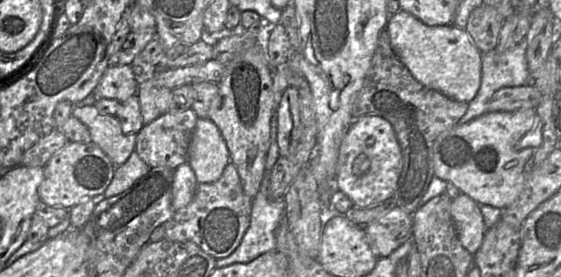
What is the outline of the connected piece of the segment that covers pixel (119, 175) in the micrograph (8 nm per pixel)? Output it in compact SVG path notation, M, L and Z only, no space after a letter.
M133 150L126 162L116 166L110 184L98 199L110 198L124 192L136 180L145 175L149 169L150 167Z

